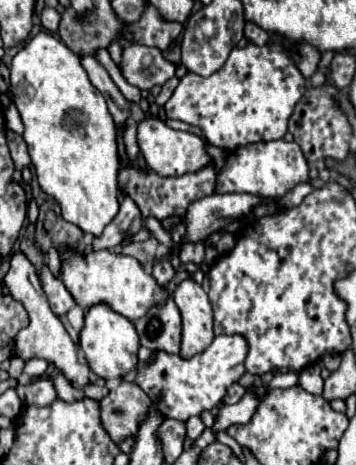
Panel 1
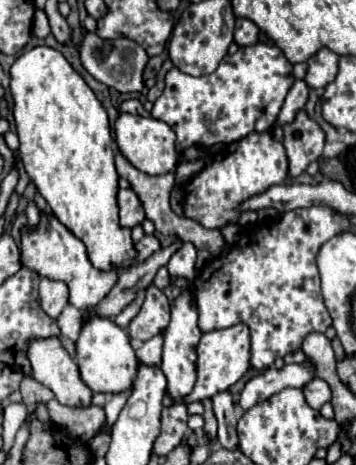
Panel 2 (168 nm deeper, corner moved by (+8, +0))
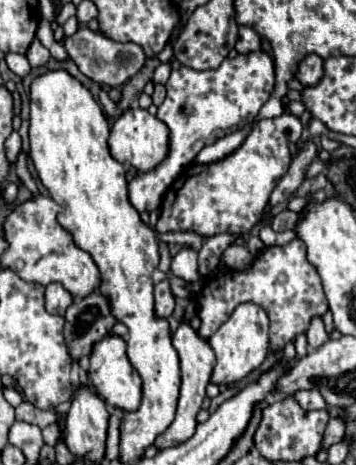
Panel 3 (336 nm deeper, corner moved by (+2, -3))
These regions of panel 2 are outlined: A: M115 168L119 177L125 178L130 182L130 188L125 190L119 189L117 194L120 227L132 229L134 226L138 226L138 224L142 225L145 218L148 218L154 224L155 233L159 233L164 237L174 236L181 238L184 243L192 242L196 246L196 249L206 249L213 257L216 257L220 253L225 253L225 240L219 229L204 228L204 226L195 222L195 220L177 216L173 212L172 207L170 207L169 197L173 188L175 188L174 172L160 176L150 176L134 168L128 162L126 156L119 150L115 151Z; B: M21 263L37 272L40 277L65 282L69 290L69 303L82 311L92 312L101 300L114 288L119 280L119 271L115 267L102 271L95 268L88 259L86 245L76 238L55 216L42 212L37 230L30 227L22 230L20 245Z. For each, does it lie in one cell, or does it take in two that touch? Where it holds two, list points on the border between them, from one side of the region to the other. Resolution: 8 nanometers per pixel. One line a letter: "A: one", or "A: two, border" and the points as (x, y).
A: two, border (131, 186), (131, 189), (139, 199), (146, 217)
B: one

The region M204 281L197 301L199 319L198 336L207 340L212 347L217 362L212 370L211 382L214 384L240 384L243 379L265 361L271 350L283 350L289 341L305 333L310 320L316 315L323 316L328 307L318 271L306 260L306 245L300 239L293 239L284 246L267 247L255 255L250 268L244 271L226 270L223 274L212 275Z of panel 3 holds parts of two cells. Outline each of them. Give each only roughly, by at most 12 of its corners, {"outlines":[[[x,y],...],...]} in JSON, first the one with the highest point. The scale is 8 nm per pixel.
{"outlines":[[[297,238],[250,268],[210,277],[196,297],[207,341],[240,303],[269,317],[283,350],[329,309]],[[240,303],[209,339],[214,384],[240,384],[271,351],[269,317]]]}

